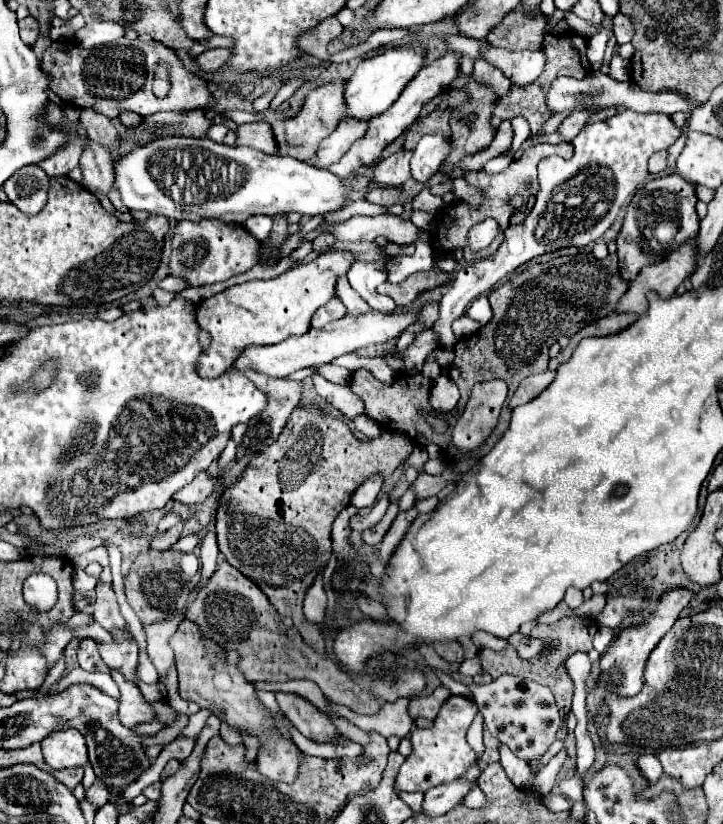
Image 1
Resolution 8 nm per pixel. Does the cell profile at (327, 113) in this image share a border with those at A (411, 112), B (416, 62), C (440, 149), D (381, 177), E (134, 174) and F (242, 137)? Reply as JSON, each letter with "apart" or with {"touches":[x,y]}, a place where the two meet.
{"A":"apart","B":{"touches":[343,99]},"C":"apart","D":"apart","E":{"touches":[292,157]},"F":{"touches":[272,137]}}

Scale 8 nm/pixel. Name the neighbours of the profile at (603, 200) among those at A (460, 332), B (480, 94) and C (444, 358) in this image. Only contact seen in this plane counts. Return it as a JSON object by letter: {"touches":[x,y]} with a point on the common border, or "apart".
{"A":{"touches":[452,329]},"B":"apart","C":{"touches":[445,348]}}

